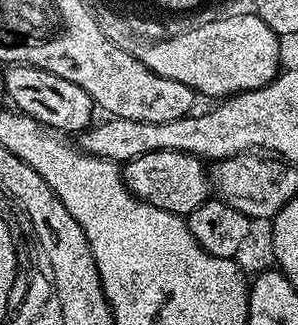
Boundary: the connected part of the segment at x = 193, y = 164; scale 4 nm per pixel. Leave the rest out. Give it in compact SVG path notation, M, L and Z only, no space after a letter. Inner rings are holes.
M146 152L146 156L123 163L122 173L126 188L134 197L154 208L162 208L162 212L187 216L210 197L209 171L194 154Z

